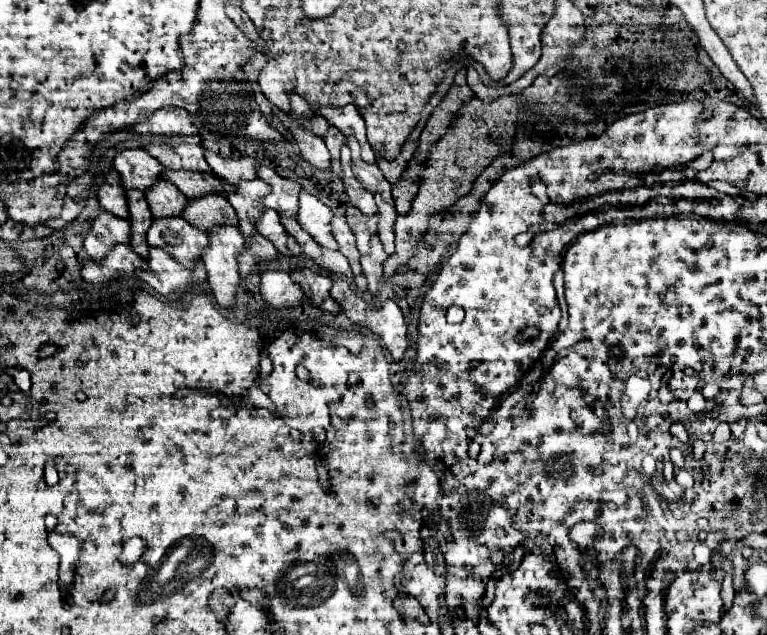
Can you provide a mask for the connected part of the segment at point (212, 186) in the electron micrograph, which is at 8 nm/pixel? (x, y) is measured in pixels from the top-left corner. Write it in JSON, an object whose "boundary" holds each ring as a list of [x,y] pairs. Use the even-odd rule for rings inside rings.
{"boundary":[[[163,170],[163,178],[173,182],[187,198],[197,198],[205,196],[209,192],[221,192],[223,196],[233,190],[231,184],[225,184],[225,180],[213,176],[211,172],[201,174],[201,172],[191,172],[191,170]]]}

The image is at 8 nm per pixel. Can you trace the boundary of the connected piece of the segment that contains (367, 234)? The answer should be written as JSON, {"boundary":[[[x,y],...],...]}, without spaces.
{"boundary":[[[351,204],[347,206],[345,218],[347,218],[349,228],[355,232],[359,252],[361,254],[369,254],[369,240],[371,240],[371,236],[377,230],[377,218],[375,216],[365,216],[359,208],[355,208]]]}

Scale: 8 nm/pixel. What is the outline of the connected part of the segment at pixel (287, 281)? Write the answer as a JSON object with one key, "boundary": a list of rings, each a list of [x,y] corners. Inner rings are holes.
{"boundary":[[[267,270],[261,274],[261,294],[273,308],[295,306],[303,298],[301,286],[291,280],[287,272]]]}

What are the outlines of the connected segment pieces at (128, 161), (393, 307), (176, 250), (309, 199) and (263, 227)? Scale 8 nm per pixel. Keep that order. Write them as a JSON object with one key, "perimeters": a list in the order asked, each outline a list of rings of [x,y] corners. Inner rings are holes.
{"perimeters":[[[[141,148],[119,152],[113,160],[113,166],[119,172],[121,182],[127,190],[137,188],[141,192],[153,186],[153,182],[161,178],[161,170],[163,170],[159,160],[155,160],[153,156],[147,154],[147,150],[141,150]]],[[[333,280],[331,298],[341,304],[351,322],[357,322],[379,334],[393,360],[401,360],[407,348],[407,328],[401,308],[395,304],[395,300],[387,298],[381,306],[369,306],[359,294],[351,290],[345,280]]],[[[181,216],[155,218],[147,232],[149,246],[159,246],[177,258],[185,268],[193,266],[201,258],[201,250],[207,246],[207,234],[191,226]]],[[[305,190],[299,192],[299,214],[297,214],[299,224],[303,226],[305,232],[309,232],[317,240],[317,244],[337,250],[337,242],[331,236],[331,218],[333,212],[319,198],[315,198]]],[[[269,208],[263,210],[261,218],[255,224],[257,224],[257,230],[263,236],[267,236],[281,254],[291,254],[287,250],[287,232],[285,232],[285,228],[283,228],[283,224],[279,220],[279,214],[275,210],[269,210]]]]}

